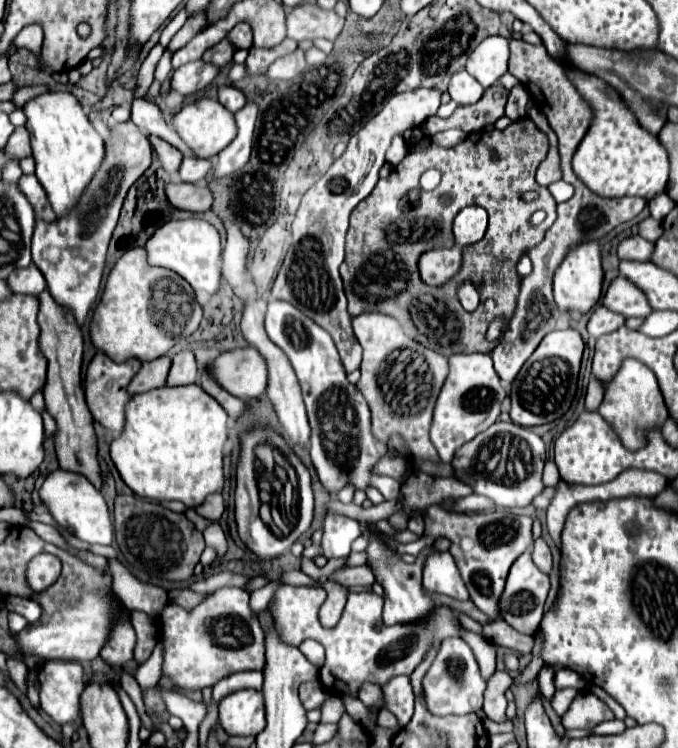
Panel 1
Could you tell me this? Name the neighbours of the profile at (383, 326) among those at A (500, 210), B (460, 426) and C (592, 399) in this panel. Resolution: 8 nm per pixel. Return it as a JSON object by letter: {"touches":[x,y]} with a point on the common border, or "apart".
{"A":{"touches":[412,337]},"B":{"touches":[433,410]},"C":"apart"}

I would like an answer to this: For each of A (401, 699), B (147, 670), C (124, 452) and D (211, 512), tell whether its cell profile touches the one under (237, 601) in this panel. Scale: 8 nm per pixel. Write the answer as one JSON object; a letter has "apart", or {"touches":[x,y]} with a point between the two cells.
{"A":"apart","B":{"touches":[162,660]},"C":"apart","D":"apart"}

